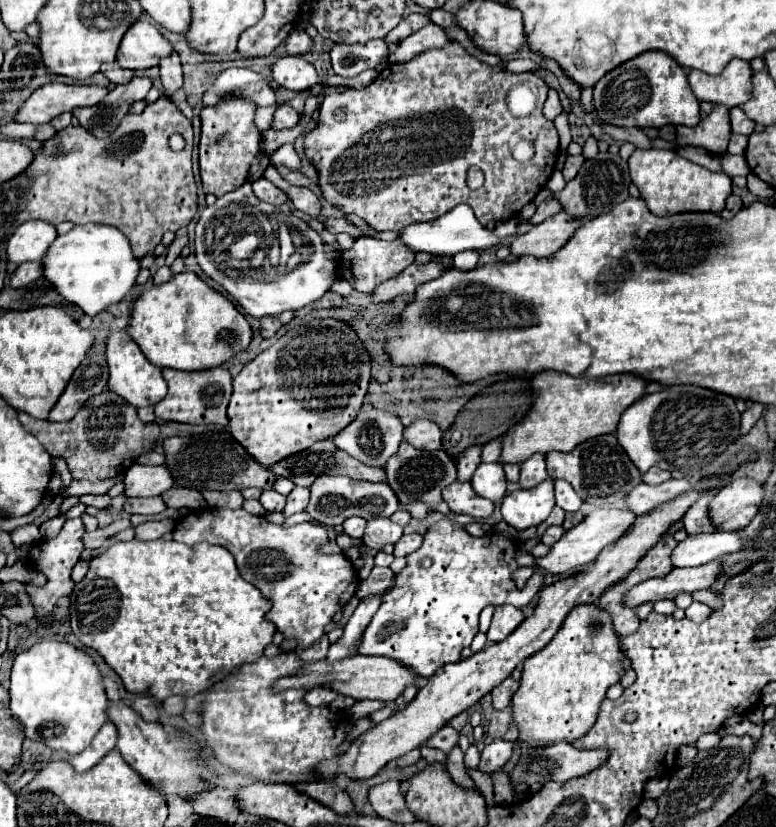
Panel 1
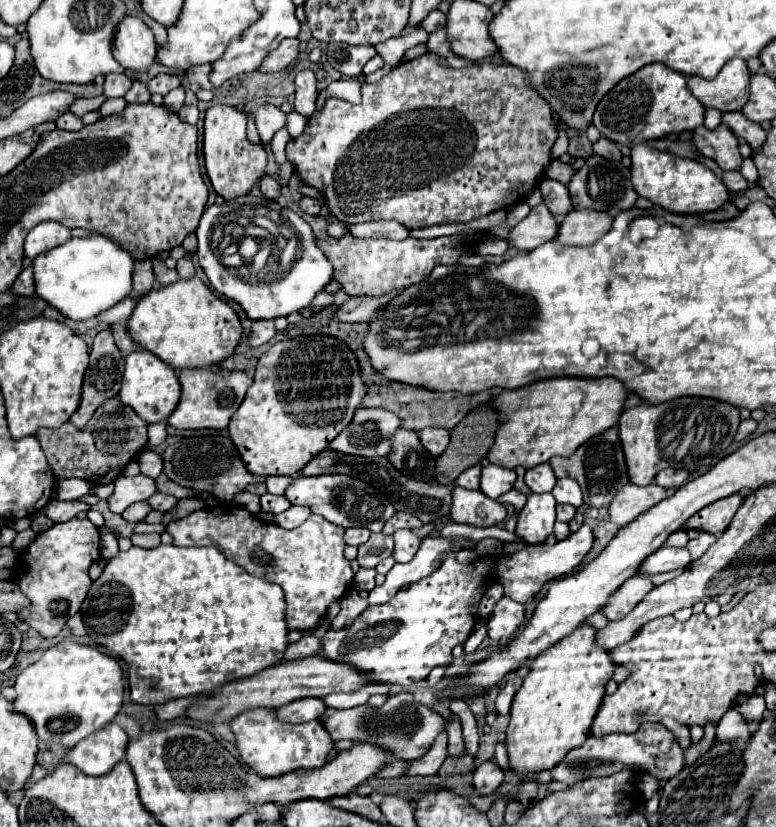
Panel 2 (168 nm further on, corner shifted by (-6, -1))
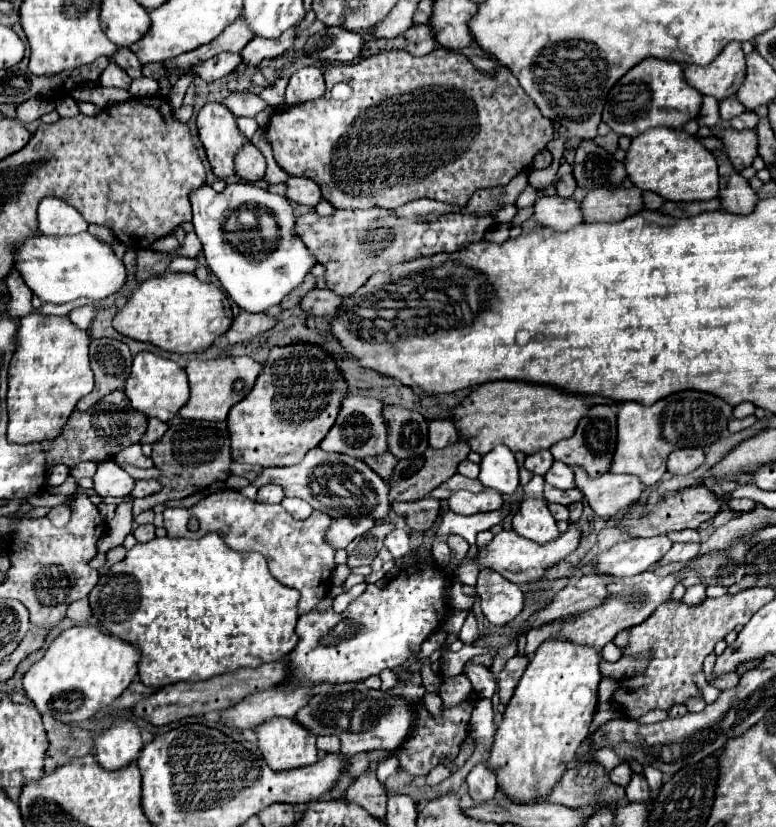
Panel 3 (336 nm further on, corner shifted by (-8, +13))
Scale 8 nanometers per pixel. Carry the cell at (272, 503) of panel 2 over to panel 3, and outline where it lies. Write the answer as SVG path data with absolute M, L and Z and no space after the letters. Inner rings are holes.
M275 484L261 486L261 488L259 488L259 492L257 492L257 500L259 500L259 502L279 504L283 498L285 498L285 494L283 494L283 488L281 488L281 486L275 486Z

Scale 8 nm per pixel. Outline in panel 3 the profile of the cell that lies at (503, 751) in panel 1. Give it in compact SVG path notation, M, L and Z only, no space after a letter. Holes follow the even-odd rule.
M483 762L477 764L469 776L467 776L467 784L469 784L469 794L475 802L485 802L491 800L497 794L497 776L493 774L493 770L489 766L485 766Z

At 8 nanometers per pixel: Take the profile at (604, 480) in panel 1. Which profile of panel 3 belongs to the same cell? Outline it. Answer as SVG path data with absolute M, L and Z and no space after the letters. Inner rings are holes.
M599 404L599 406L593 406L589 414L579 422L571 438L557 442L557 446L551 446L551 454L555 460L561 460L569 466L585 470L589 478L599 478L601 474L609 472L615 446L617 446L617 414L609 404Z

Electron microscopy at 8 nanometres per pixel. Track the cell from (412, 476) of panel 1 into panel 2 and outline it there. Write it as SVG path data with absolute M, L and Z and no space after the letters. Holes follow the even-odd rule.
M399 428L393 434L393 444L389 452L389 462L405 476L429 482L433 478L435 458L421 446L415 430Z

